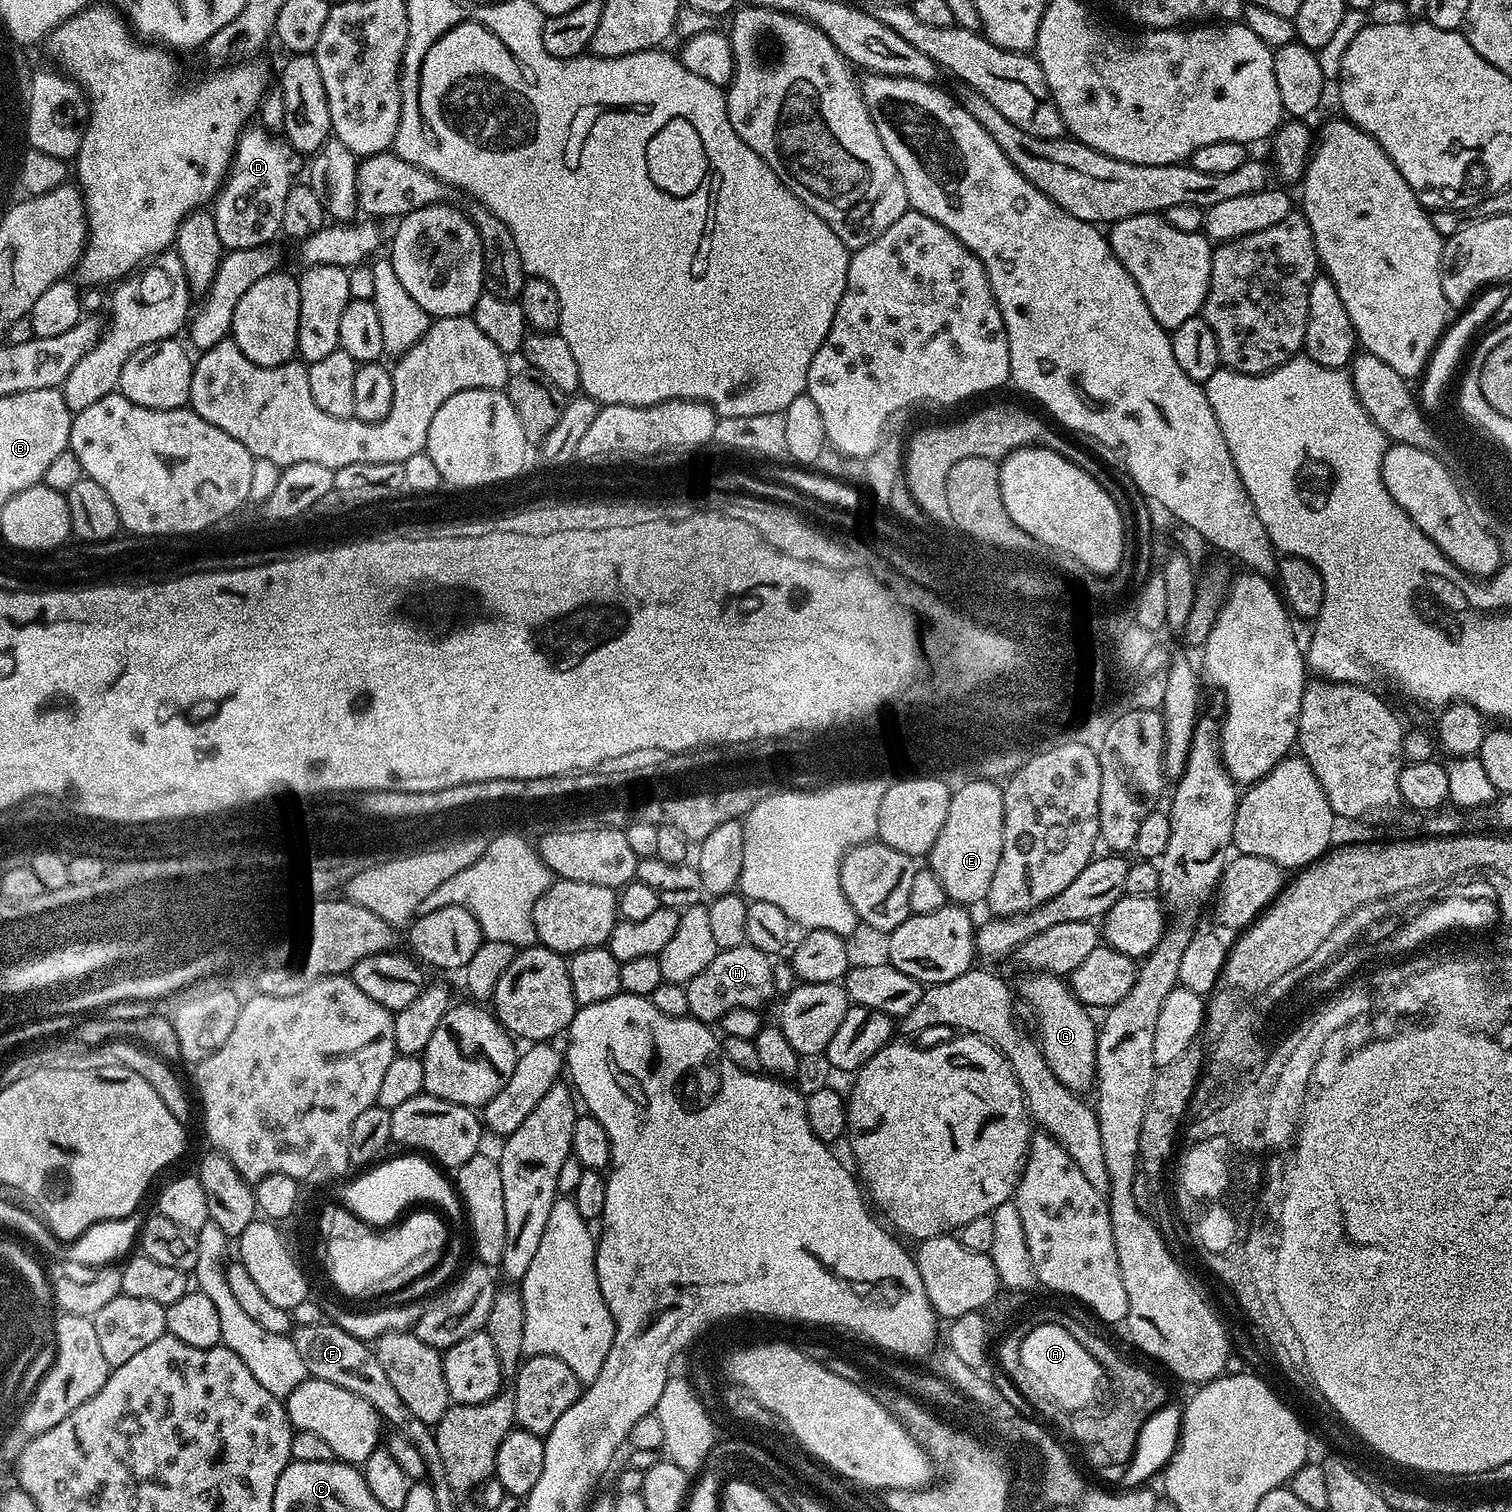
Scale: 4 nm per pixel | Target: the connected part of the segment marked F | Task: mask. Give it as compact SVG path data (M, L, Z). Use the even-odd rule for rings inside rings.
M323 1322L314 1326L300 1326L297 1325L290 1334L290 1339L295 1344L295 1349L301 1355L302 1360L306 1363L306 1368L309 1375L320 1381L331 1382L336 1386L341 1386L342 1389L350 1390L351 1393L358 1394L359 1397L364 1398L372 1405L381 1416L381 1419L388 1425L392 1426L393 1431L402 1434L407 1441L411 1442L414 1450L422 1457L422 1462L426 1463L428 1469L432 1470L440 1468L442 1464L442 1456L438 1451L438 1442L436 1440L435 1431L429 1424L419 1421L417 1417L409 1409L402 1398L398 1395L398 1390L390 1383L390 1378L384 1373L382 1366L379 1365L378 1358L375 1351L363 1340L354 1338L346 1330L335 1324L335 1322Z

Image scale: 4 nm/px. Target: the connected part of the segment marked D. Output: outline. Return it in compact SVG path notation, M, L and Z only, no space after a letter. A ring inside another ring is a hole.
M252 126L241 133L229 174L212 204L218 238L225 251L254 249L255 246L271 243L281 233L283 203L300 163L300 154L266 128Z

